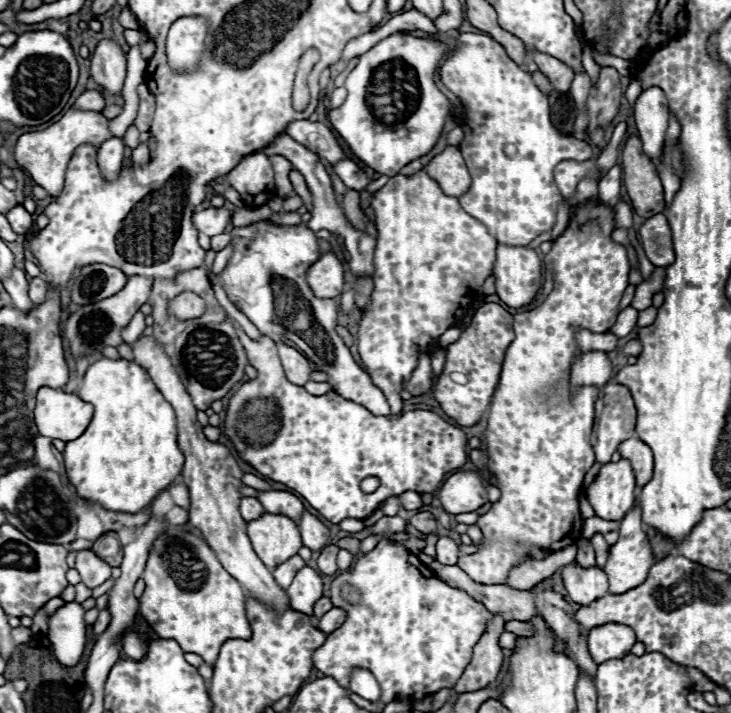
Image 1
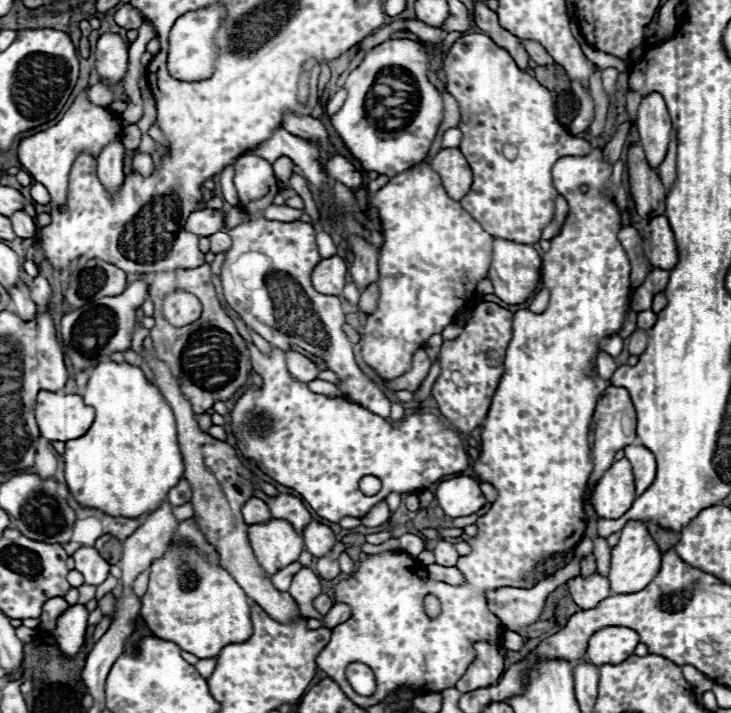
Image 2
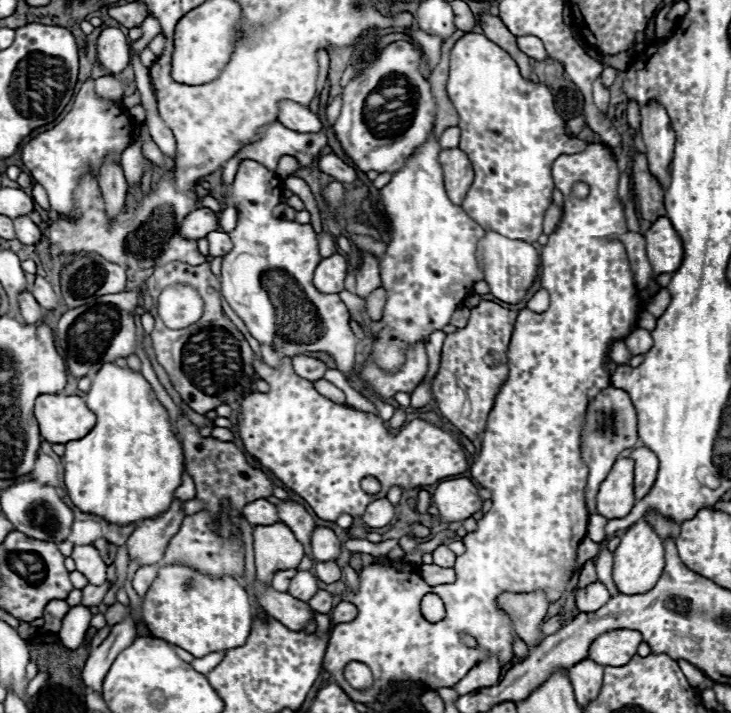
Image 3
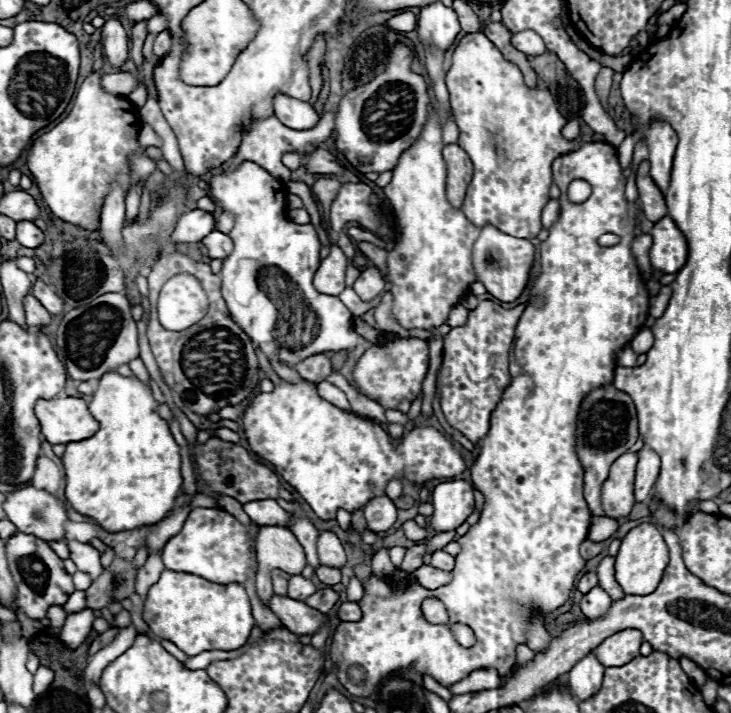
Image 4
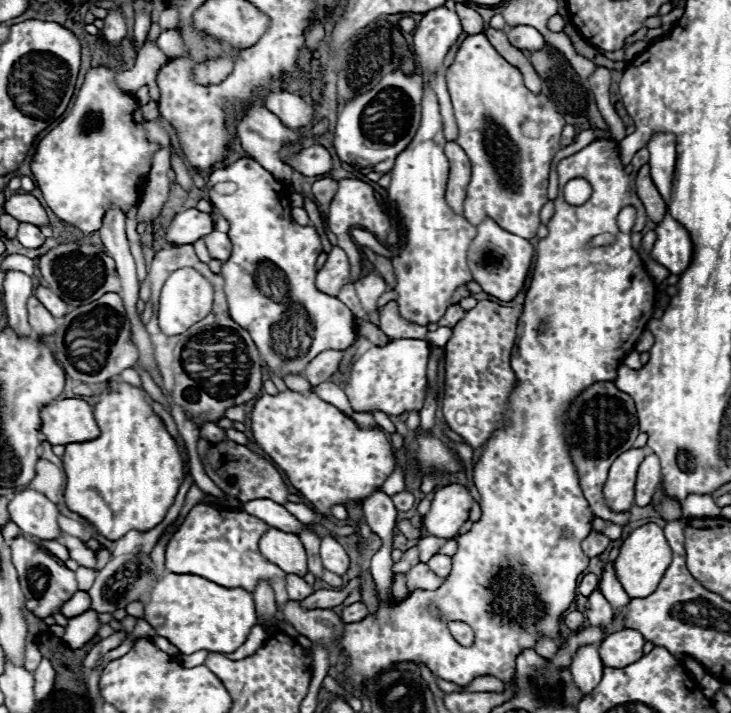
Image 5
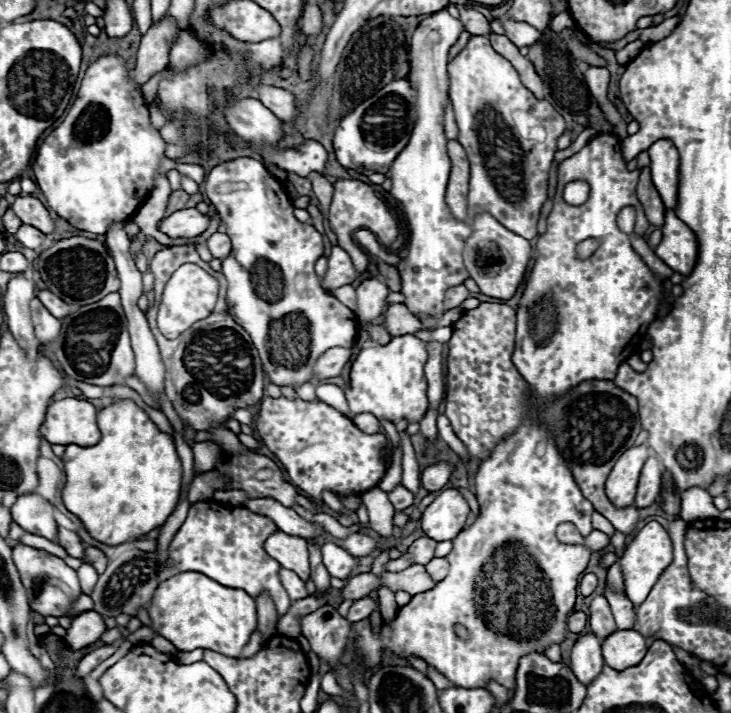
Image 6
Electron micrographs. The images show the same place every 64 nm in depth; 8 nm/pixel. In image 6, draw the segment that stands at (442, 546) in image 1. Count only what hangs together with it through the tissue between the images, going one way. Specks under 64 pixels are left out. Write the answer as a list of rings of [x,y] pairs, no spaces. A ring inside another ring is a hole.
[[[432,558],[432,560],[426,564],[426,572],[428,572],[428,576],[430,576],[434,582],[440,582],[440,580],[448,574],[448,562],[446,562],[446,558]]]

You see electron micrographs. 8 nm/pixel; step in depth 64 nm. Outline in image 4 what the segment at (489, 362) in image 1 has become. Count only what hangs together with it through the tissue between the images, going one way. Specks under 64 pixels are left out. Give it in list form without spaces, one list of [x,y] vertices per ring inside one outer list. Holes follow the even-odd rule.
[[[482,300],[470,310],[464,326],[456,326],[444,340],[444,362],[438,376],[438,392],[442,412],[452,428],[462,432],[472,444],[478,444],[490,430],[490,414],[496,410],[504,390],[510,386],[508,354],[514,340],[514,328],[524,306],[502,308],[490,300]]]

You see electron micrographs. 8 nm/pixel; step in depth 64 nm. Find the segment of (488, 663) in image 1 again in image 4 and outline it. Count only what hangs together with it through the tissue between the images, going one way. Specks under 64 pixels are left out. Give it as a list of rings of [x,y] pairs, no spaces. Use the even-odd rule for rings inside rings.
[[[476,670],[468,678],[456,684],[450,684],[448,690],[452,694],[468,694],[468,692],[480,692],[480,690],[494,690],[500,686],[502,686],[502,680],[496,674],[496,670]]]

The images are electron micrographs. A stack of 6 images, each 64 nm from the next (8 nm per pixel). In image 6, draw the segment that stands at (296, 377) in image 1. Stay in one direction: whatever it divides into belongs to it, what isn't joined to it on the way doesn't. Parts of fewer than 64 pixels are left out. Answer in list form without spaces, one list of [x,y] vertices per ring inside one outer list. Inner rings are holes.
[[[342,346],[330,348],[328,352],[324,352],[314,366],[316,380],[340,376],[340,372],[342,372],[344,364],[350,360],[350,356],[352,356],[352,348],[342,348]]]

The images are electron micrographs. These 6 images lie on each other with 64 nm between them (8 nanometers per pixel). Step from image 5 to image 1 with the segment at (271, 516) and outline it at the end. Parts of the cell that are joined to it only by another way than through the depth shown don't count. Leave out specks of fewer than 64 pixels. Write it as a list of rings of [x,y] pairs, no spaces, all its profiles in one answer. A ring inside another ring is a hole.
[[[242,498],[240,500],[240,512],[242,512],[242,518],[246,522],[250,522],[250,520],[258,520],[266,510],[258,498]]]

